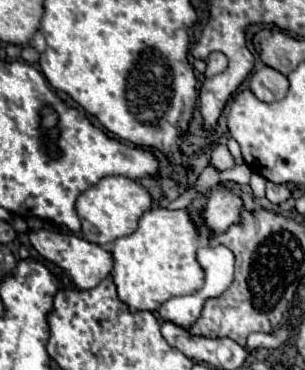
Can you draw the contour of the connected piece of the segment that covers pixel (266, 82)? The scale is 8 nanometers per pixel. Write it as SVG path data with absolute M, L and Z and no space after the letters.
M263 66L261 70L253 72L253 76L249 80L249 90L261 102L277 102L277 100L285 98L287 88L289 88L289 80L281 72L273 70L269 66Z

